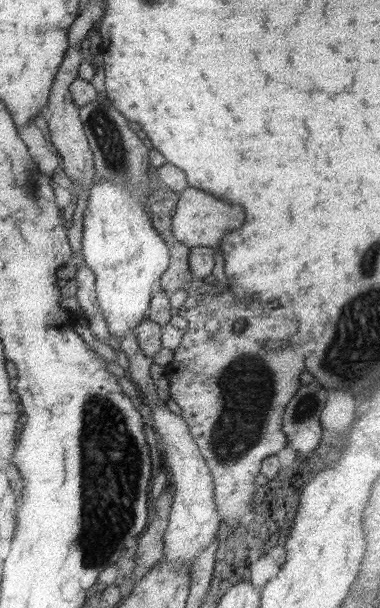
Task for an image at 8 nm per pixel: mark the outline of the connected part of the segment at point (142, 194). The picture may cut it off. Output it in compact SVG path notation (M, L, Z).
M146 176L136 190L126 190L112 180L94 178L88 206L84 211L82 250L80 259L94 272L98 303L107 321L109 333L114 334L118 341L122 341L128 330L133 330L144 318L148 317L150 302L156 291L162 275L170 266L169 247L161 235L154 229L145 203L152 189L150 176Z

